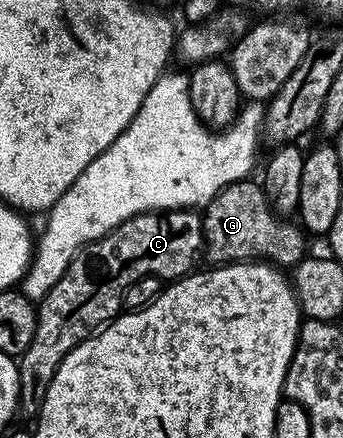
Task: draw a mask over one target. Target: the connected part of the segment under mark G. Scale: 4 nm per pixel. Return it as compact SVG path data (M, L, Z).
M253 181L233 182L204 207L201 220L205 233L204 257L209 257L213 264L264 260L278 268L298 266L307 257L306 231L296 221L279 221L267 200L264 185Z

